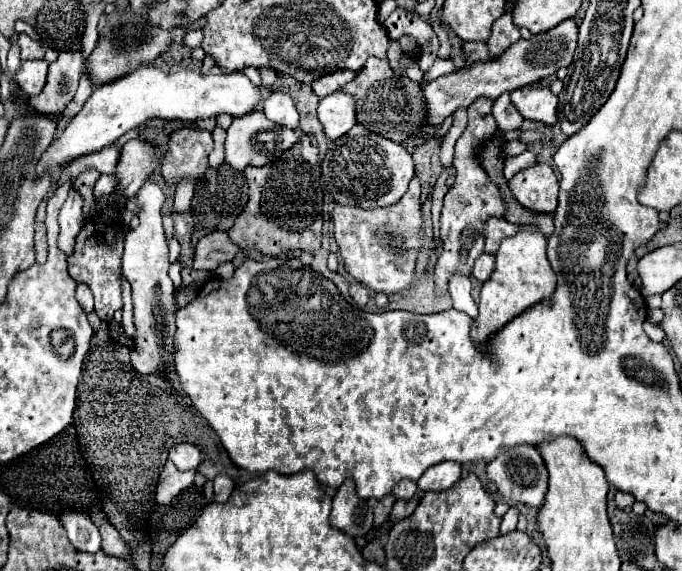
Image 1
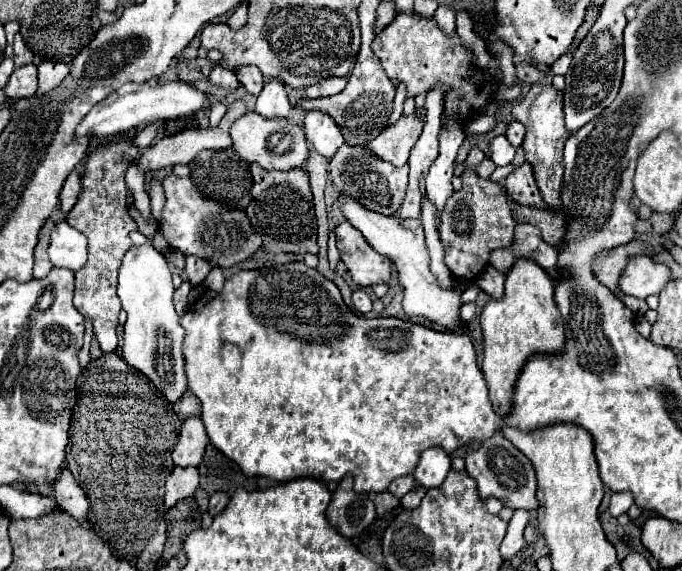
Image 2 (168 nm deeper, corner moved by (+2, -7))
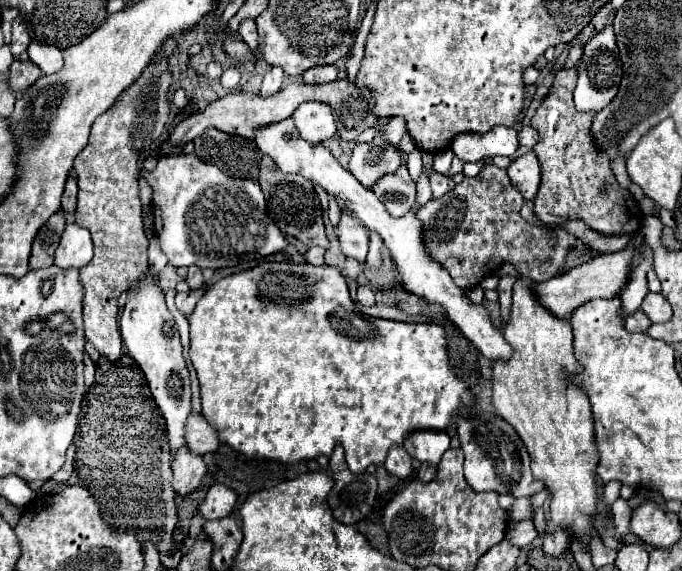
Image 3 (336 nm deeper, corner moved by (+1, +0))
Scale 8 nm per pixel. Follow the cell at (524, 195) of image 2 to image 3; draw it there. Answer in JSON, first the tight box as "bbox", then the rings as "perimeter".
{"bbox":[508,151,540,199],"perimeter":[[[534,151],[512,161],[508,167],[508,175],[512,185],[522,193],[524,199],[534,199],[540,187],[540,163]]]}

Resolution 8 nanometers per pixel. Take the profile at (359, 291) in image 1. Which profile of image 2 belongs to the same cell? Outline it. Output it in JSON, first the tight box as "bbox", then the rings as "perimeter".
{"bbox":[353,290,371,314],"perimeter":[[[355,290],[353,292],[353,304],[359,314],[367,314],[371,310],[371,298],[365,290]]]}

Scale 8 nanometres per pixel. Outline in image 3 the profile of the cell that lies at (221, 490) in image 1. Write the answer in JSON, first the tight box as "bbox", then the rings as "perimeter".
{"bbox":[198,483,236,521],"perimeter":[[[216,483],[208,489],[206,499],[198,507],[198,513],[202,519],[210,521],[210,519],[220,519],[230,515],[234,507],[236,507],[236,493],[226,485]]]}

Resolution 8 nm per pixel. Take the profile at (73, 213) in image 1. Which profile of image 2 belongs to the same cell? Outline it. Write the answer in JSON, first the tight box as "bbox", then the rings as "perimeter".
{"bbox":[49,220,87,270],"perimeter":[[[67,220],[55,222],[49,242],[49,260],[53,266],[79,270],[87,262],[87,238],[71,228]]]}

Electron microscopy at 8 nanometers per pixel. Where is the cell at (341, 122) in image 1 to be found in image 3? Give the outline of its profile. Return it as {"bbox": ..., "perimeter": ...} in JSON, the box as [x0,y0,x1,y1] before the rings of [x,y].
{"bbox":[292,101,336,143],"perimeter":[[[318,101],[302,103],[294,111],[292,119],[300,131],[300,137],[306,139],[308,143],[322,143],[334,137],[336,133],[334,115],[326,103],[318,103]]]}

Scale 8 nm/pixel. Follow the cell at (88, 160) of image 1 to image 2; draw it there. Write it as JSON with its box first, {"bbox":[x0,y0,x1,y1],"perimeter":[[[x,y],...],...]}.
{"bbox":[133,122,163,148],"perimeter":[[[157,122],[157,124],[153,124],[153,126],[147,126],[147,128],[143,128],[135,138],[133,138],[133,146],[137,146],[137,148],[149,148],[151,144],[153,144],[153,138],[155,138],[155,134],[157,134],[157,128],[161,126],[163,122]]]}

